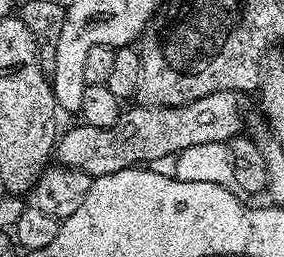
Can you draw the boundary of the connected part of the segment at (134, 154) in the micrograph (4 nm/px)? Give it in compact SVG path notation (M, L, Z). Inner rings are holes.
M218 91L209 93L209 97L201 97L192 103L186 103L180 107L148 107L135 105L132 111L124 110L119 120L111 128L95 128L86 125L71 127L67 132L58 136L54 158L62 166L75 167L78 171L84 171L87 175L98 177L124 171L130 167L140 165L155 165L158 159L170 160L192 145L209 145L210 143L230 144L231 140L240 134L239 129L239 99L234 91Z

